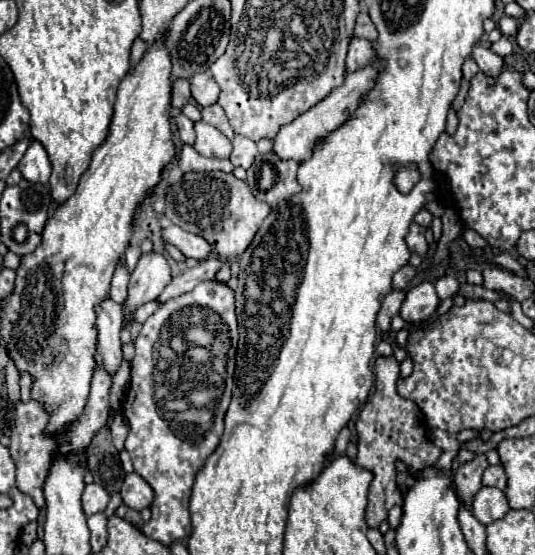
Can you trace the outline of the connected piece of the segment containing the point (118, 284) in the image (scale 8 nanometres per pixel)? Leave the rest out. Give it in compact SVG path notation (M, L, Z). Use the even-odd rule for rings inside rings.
M124 258L118 260L118 266L116 266L116 274L112 278L110 296L116 298L116 302L124 302L124 294L126 294L125 285L129 281L130 275L125 267Z

